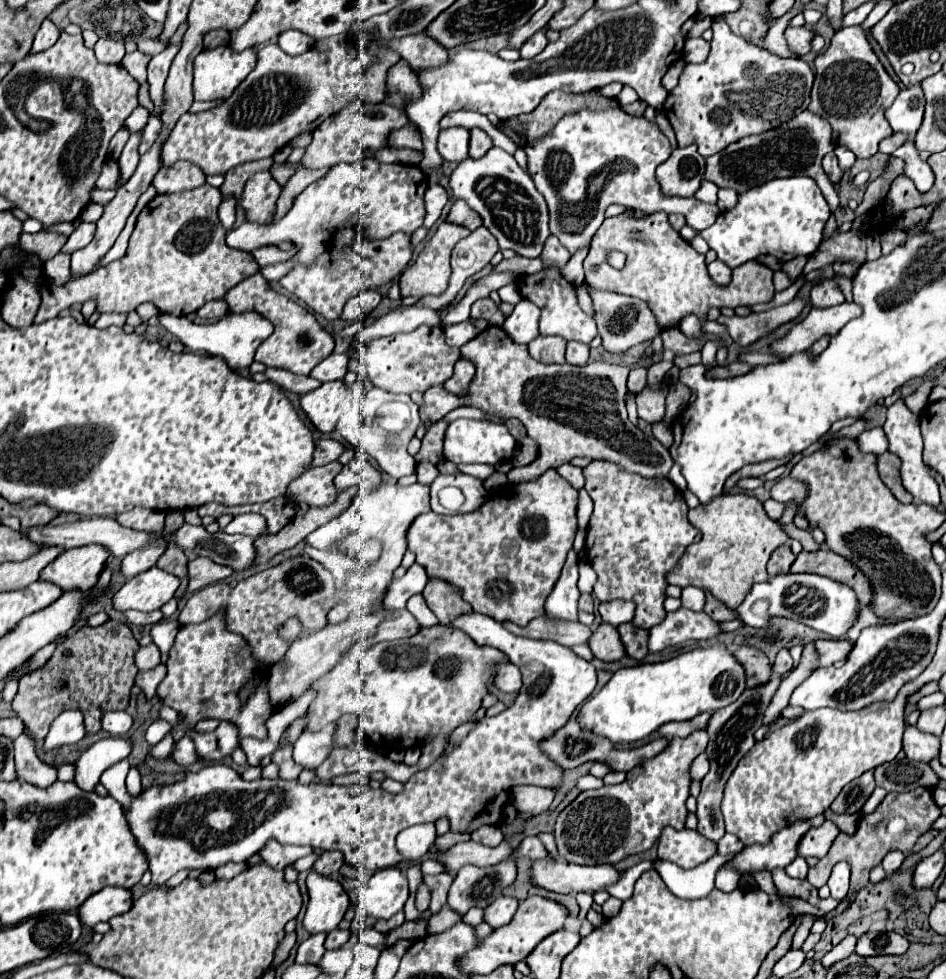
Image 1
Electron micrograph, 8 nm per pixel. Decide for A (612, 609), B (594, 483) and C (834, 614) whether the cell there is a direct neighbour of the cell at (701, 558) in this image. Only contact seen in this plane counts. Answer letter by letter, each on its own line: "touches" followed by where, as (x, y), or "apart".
A: apart
B: touches (688, 547)
C: touches (749, 590)

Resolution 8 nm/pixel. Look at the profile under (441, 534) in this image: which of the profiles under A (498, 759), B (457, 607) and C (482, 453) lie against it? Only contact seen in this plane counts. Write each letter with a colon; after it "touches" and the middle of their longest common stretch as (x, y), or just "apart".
A: touches (486, 615)
B: touches (453, 585)
C: apart

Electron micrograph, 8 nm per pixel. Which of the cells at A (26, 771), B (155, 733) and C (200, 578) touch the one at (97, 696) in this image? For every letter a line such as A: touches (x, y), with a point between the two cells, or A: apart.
A: touches (30, 735)
B: apart
C: apart

